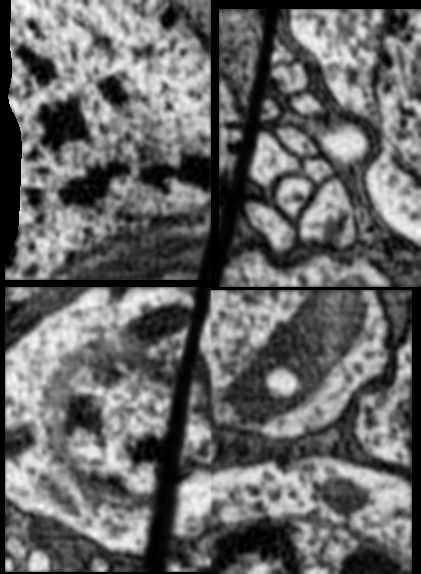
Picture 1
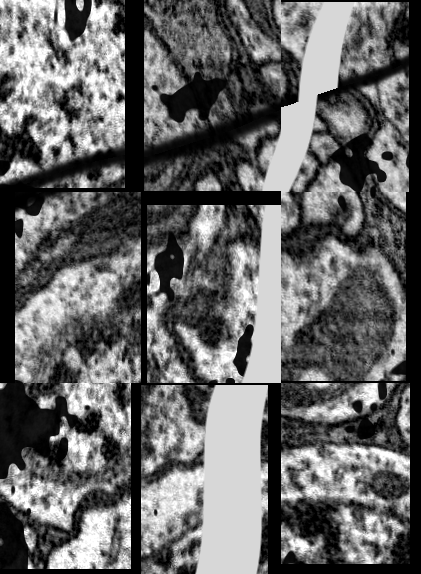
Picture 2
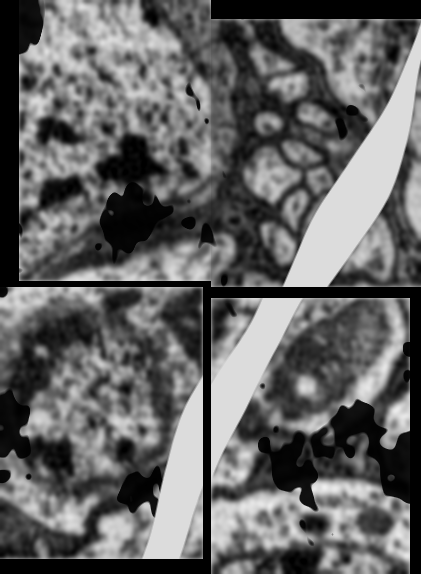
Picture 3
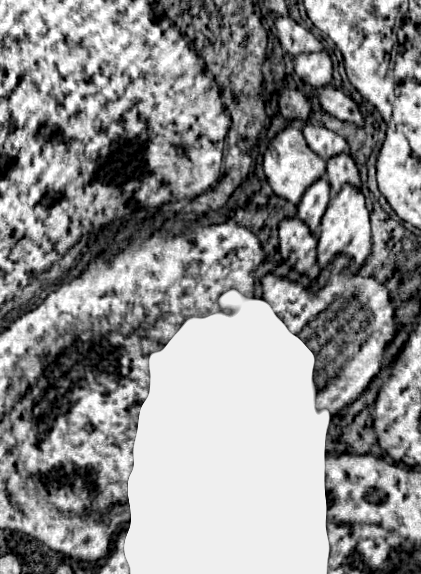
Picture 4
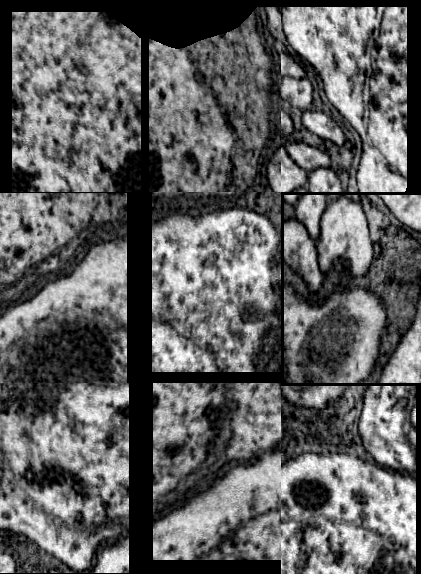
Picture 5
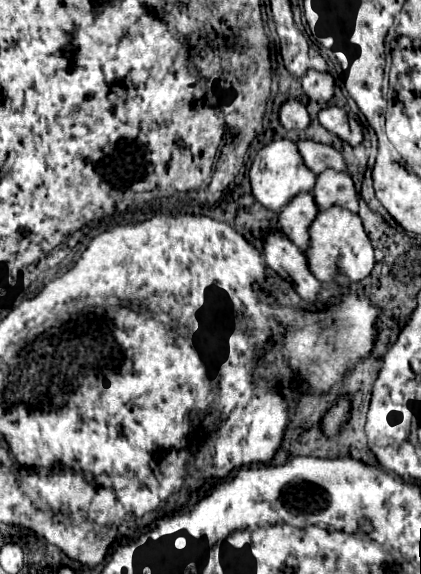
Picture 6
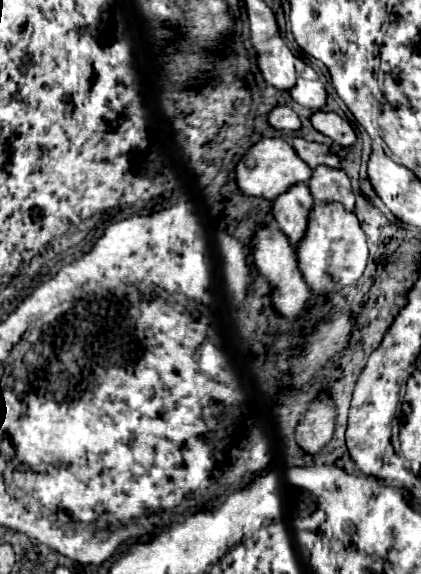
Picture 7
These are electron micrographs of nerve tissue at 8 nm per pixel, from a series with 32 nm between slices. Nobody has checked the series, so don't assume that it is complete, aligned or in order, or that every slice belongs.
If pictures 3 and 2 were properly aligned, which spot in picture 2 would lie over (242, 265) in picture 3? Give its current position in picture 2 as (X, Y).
(234, 240)

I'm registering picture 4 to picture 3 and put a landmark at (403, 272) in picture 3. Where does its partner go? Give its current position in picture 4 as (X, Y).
(377, 241)

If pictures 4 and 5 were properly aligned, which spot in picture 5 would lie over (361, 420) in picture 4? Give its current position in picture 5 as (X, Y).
(351, 422)

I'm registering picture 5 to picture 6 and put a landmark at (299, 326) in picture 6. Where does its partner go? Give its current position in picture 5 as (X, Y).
(304, 330)

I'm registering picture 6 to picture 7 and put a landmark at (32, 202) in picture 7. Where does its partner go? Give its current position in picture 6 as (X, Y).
(19, 222)

